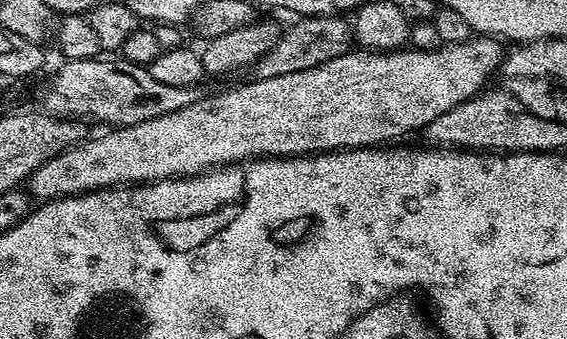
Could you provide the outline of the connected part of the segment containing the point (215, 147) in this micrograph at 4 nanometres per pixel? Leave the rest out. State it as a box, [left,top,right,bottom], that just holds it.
[28,35,504,201]

